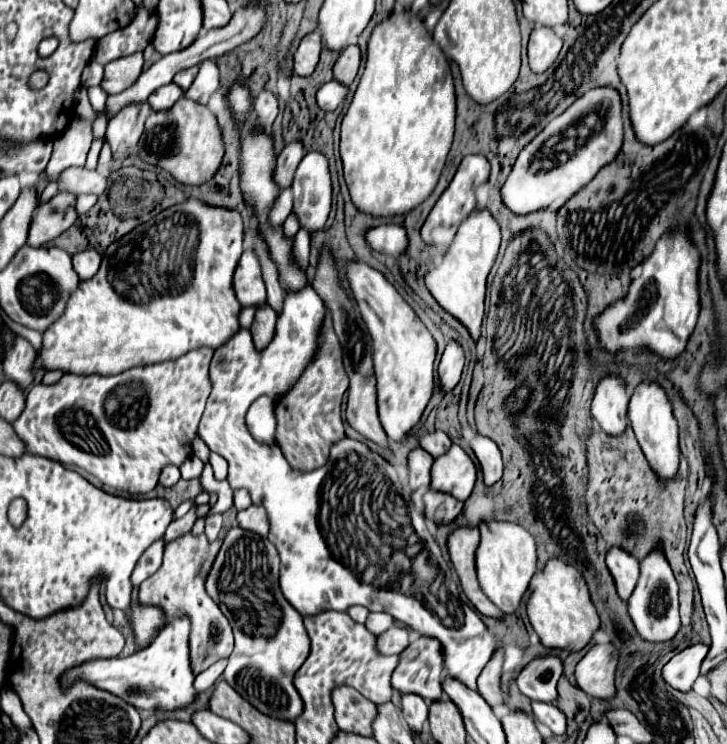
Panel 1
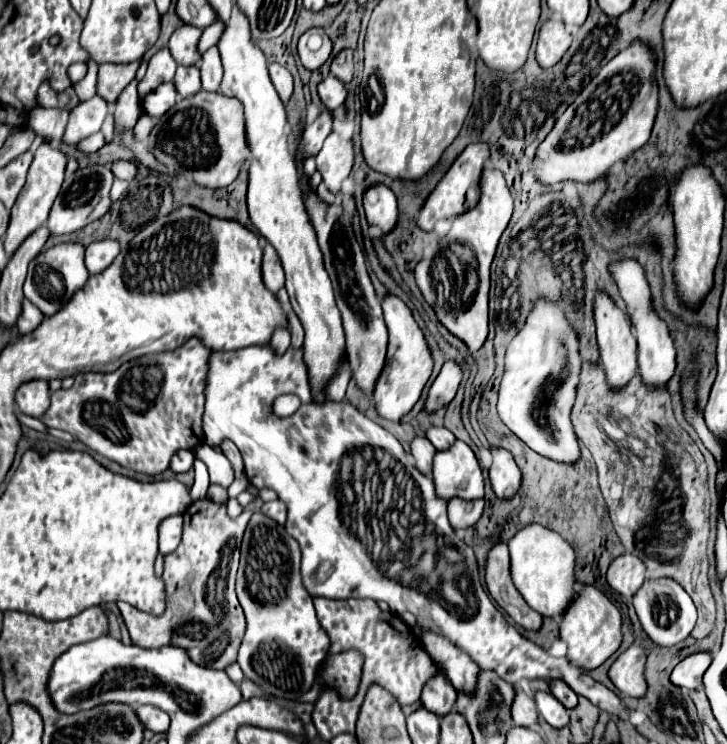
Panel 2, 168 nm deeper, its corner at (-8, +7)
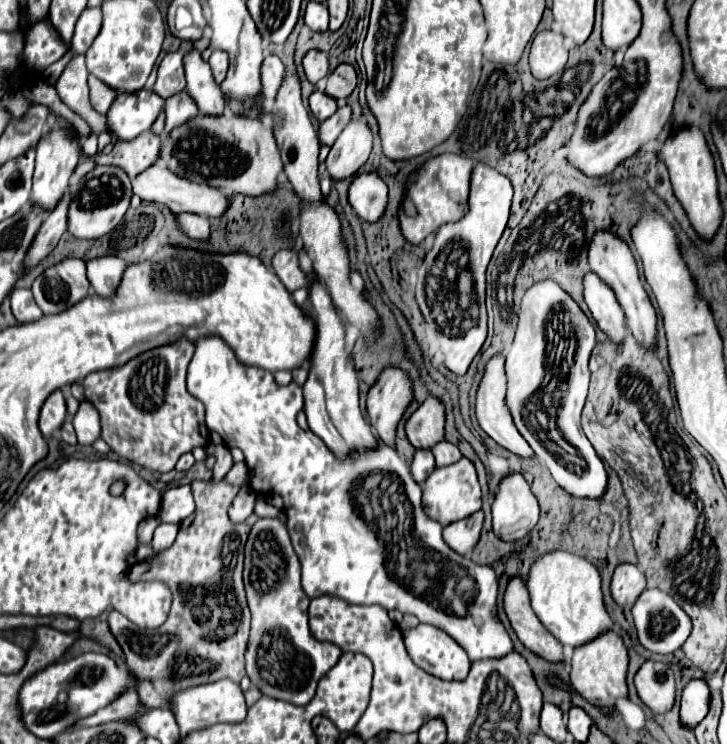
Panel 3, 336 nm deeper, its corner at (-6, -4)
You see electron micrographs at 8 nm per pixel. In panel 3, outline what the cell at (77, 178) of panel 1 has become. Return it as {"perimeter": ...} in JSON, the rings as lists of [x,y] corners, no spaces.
{"perimeter":[[[159,159],[151,168],[147,168],[147,172],[135,176],[131,180],[131,186],[133,186],[133,194],[137,194],[149,202],[161,202],[161,204],[169,206],[173,212],[195,212],[195,214],[217,218],[227,210],[227,204],[229,204],[229,196],[223,194],[221,190],[211,188],[207,184],[193,184],[185,178],[179,178],[165,164],[161,164]]]}

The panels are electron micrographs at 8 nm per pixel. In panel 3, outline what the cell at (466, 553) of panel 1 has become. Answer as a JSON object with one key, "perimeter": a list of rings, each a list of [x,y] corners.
{"perimeter":[[[513,576],[507,582],[505,596],[503,596],[503,610],[517,638],[531,652],[551,662],[563,660],[563,646],[559,644],[559,640],[555,640],[555,636],[551,636],[551,632],[547,632],[547,628],[533,614],[529,604],[529,592],[521,576]]]}

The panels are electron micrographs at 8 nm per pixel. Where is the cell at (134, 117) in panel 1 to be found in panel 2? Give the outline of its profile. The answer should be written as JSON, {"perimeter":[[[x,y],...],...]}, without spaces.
{"perimeter":[[[167,47],[159,49],[159,51],[151,57],[149,67],[147,67],[147,73],[145,73],[145,77],[141,79],[141,83],[139,83],[139,95],[151,93],[153,89],[157,89],[157,85],[161,85],[161,83],[165,83],[165,81],[173,81],[175,69],[177,69],[177,63],[175,63],[175,59],[171,57],[169,49],[167,49]]]}

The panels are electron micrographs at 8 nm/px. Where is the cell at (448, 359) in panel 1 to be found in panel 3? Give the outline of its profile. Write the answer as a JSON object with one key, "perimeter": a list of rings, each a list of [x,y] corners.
{"perimeter":[[[437,396],[427,400],[407,420],[407,438],[415,448],[431,448],[443,440],[445,426],[445,404]]]}

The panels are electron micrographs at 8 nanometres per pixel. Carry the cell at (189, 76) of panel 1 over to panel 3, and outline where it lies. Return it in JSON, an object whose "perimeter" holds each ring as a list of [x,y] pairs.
{"perimeter":[[[179,92],[179,96],[171,96],[165,100],[165,114],[167,114],[167,122],[165,122],[165,132],[169,132],[175,126],[181,126],[183,122],[187,122],[189,118],[193,118],[199,110],[195,108],[195,100],[191,100],[191,96],[187,96],[187,92]]]}

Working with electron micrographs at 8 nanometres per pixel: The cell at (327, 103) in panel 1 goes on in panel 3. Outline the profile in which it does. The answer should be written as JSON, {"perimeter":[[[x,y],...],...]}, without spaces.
{"perimeter":[[[315,90],[315,92],[309,96],[309,108],[311,108],[313,116],[315,116],[319,122],[323,122],[323,120],[327,120],[327,118],[337,110],[337,100],[331,98],[331,96],[327,96],[325,92]]]}

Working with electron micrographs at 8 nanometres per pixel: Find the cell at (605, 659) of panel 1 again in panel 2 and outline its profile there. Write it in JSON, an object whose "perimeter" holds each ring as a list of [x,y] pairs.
{"perimeter":[[[635,643],[613,663],[609,677],[621,693],[631,697],[645,697],[647,693],[645,659],[647,659],[647,653],[643,645]]]}

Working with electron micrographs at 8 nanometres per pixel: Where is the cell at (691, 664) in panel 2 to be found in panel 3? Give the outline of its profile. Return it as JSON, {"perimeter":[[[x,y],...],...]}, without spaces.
{"perimeter":[[[693,678],[681,690],[681,722],[689,728],[699,724],[709,710],[709,688],[703,678]]]}

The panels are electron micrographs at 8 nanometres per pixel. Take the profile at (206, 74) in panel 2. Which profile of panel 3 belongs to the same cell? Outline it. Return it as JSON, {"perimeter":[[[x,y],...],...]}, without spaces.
{"perimeter":[[[213,50],[211,58],[209,58],[209,64],[211,64],[211,70],[213,70],[215,82],[221,84],[225,74],[227,74],[227,54],[221,52],[221,50]]]}

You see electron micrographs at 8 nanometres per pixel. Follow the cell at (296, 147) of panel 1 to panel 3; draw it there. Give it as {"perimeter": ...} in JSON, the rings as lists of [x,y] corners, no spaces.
{"perimeter":[[[341,104],[339,110],[329,116],[325,122],[319,126],[319,144],[323,146],[333,146],[335,138],[341,134],[341,130],[351,122],[351,108],[347,104]]]}

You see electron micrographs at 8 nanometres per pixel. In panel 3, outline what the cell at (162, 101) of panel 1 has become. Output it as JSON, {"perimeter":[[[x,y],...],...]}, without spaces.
{"perimeter":[[[151,90],[119,94],[107,112],[109,128],[123,140],[147,132],[163,112],[165,100]]]}

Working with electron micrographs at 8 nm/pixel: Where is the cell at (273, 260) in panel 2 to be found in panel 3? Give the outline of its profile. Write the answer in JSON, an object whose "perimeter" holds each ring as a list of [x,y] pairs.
{"perimeter":[[[279,250],[273,256],[273,270],[279,276],[281,284],[287,288],[287,292],[295,292],[297,288],[303,288],[307,284],[307,278],[303,270],[299,268],[297,252],[293,250]]]}

